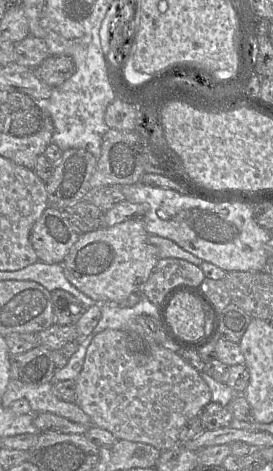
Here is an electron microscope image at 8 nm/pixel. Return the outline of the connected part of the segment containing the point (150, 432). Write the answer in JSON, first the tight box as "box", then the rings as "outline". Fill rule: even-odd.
{"box":[75,329,211,451],"outline":[[[106,329],[93,338],[87,349],[82,370],[75,379],[75,382],[75,403],[91,418],[93,426],[111,432],[118,440],[149,444],[160,451],[168,450],[177,446],[179,443],[179,433],[182,427],[190,419],[198,416],[201,410],[211,402],[211,391],[207,383],[201,377],[200,372],[185,362],[183,358],[172,349],[172,347],[162,346],[156,342],[142,342],[142,339],[139,337],[132,337],[129,332],[122,330]]]}

